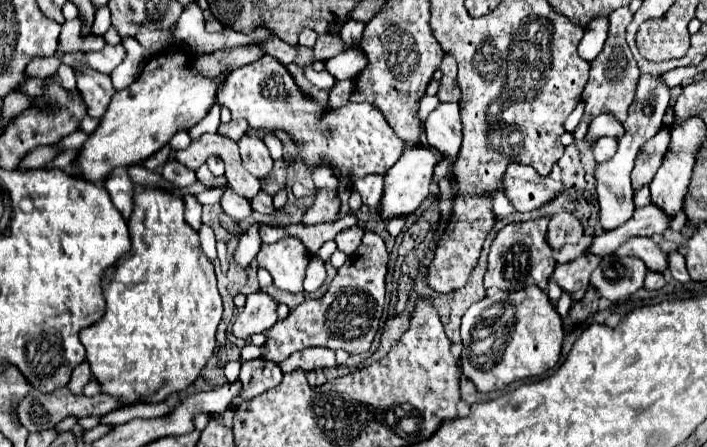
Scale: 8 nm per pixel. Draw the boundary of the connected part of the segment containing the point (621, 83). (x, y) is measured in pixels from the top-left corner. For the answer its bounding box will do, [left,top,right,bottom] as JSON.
[582,8,640,122]

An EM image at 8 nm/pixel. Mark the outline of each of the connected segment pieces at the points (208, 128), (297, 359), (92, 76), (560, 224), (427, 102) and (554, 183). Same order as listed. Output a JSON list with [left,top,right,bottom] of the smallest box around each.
[[188,104,220,140],[280,346,336,372],[76,64,114,118],[548,212,584,250],[418,96,440,122],[502,162,562,212]]

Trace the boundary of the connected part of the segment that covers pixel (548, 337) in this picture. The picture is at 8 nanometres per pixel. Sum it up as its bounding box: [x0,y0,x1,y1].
[462,286,564,392]

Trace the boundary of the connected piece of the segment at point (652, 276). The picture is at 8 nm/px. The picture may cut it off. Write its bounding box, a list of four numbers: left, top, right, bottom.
[644,270,666,290]

